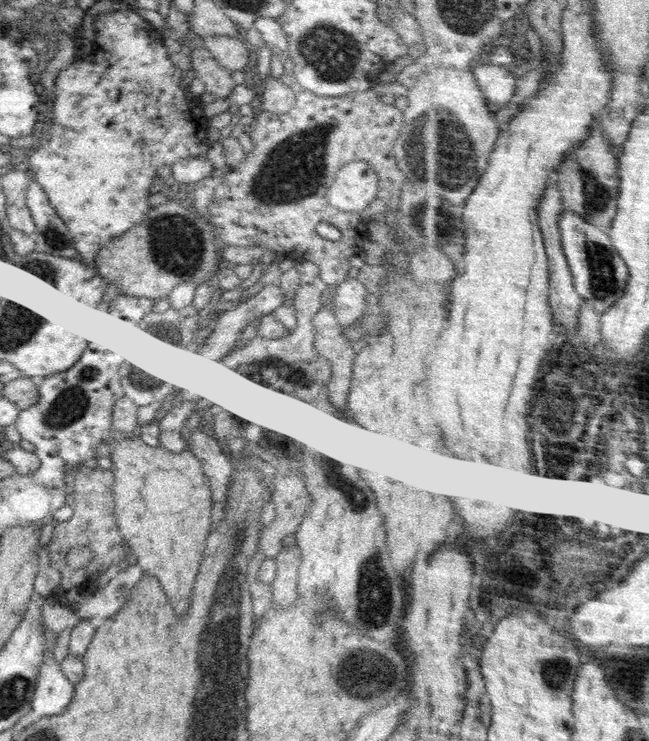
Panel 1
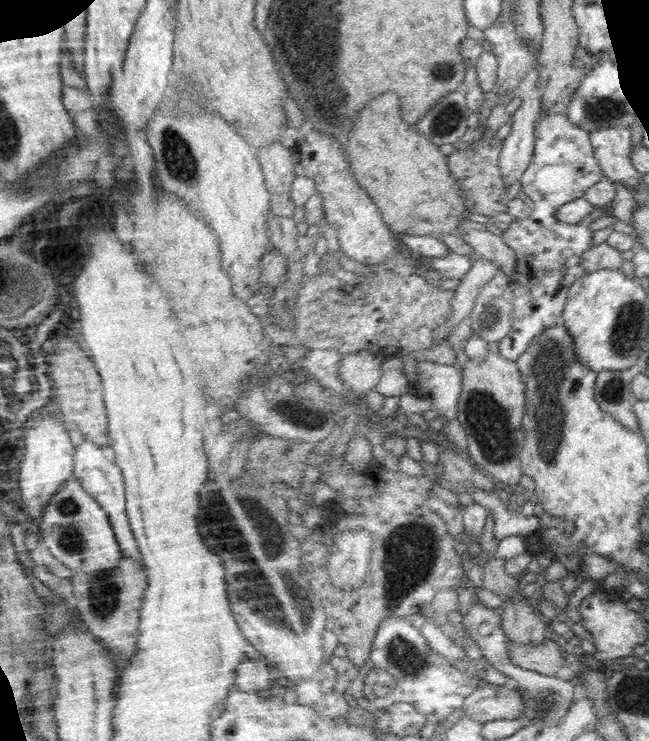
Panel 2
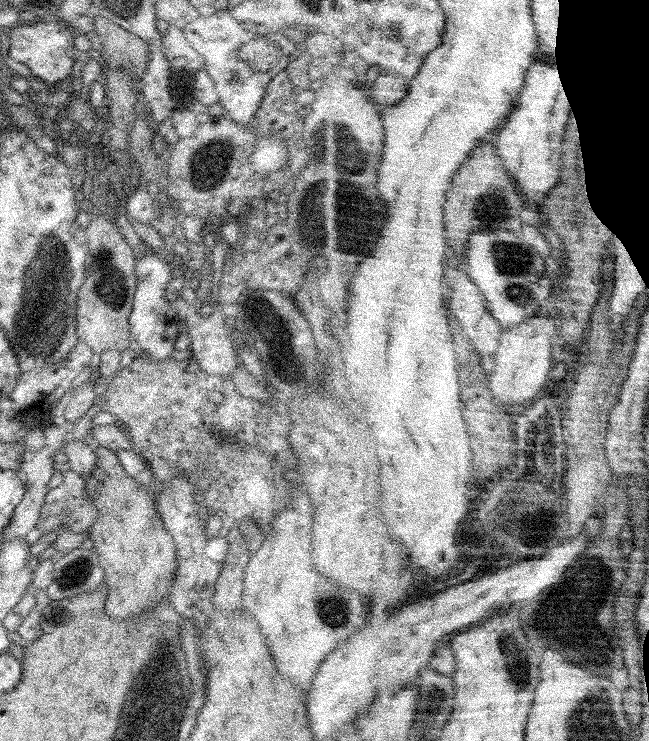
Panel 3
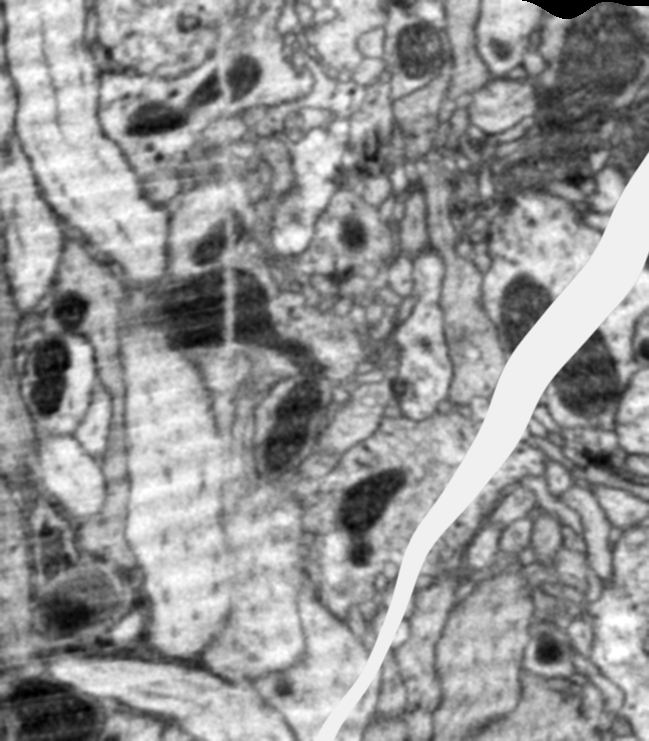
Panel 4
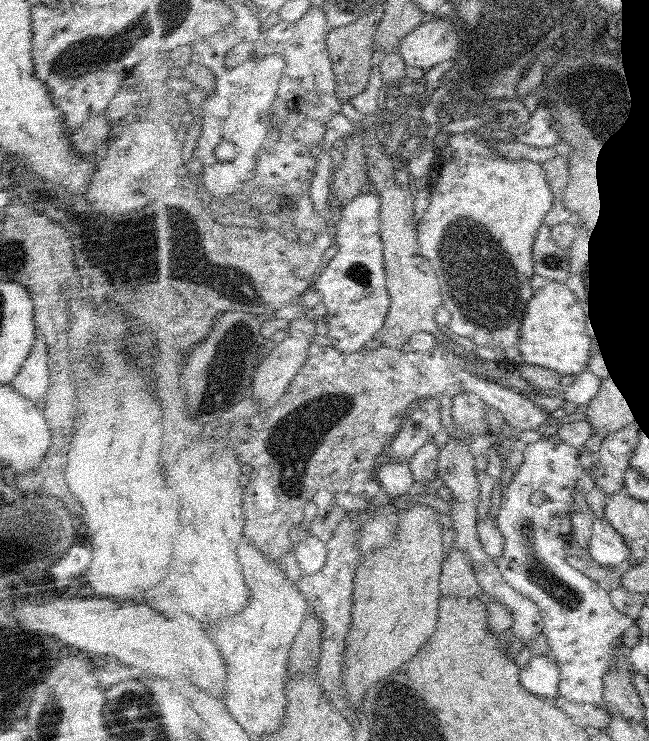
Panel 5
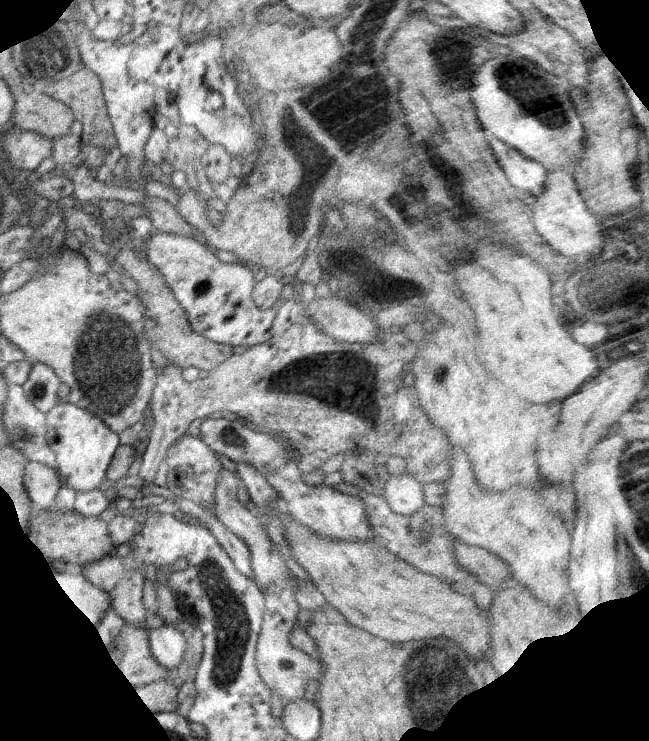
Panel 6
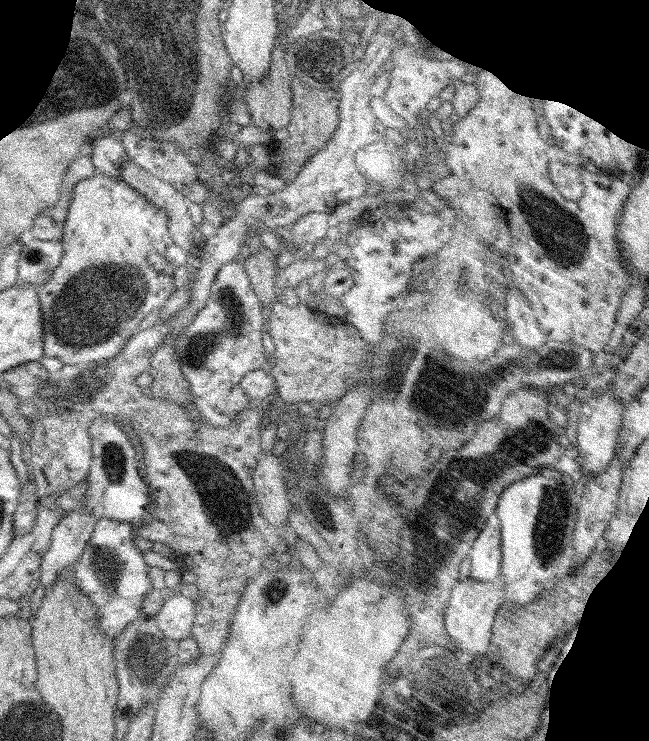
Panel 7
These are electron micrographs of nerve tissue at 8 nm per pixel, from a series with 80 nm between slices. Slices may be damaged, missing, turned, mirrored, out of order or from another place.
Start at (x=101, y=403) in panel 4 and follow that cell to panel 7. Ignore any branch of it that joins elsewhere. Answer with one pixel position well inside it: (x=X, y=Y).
(x=487, y=562)

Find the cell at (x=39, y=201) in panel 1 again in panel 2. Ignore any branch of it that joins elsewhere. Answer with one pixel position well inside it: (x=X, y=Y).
(x=611, y=390)

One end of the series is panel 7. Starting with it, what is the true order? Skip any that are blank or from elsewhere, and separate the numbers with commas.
7, 6, 5, 4, 3, 2, 1

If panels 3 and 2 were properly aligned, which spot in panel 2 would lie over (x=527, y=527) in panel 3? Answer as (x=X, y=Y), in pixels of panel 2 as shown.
(x=4, y=278)

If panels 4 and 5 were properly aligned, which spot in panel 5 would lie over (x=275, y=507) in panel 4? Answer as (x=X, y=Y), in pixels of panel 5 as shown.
(x=216, y=442)

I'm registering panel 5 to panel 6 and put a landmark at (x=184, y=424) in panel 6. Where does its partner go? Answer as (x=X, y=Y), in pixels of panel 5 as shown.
(x=452, y=389)

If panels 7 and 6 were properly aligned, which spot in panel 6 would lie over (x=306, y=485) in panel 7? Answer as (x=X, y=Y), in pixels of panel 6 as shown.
(x=376, y=290)

